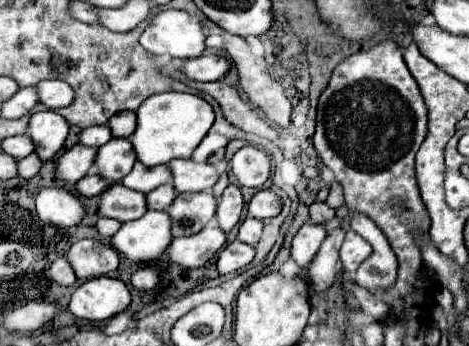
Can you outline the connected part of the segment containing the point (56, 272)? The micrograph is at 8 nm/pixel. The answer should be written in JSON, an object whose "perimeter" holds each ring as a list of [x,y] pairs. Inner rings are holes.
{"perimeter":[[[63,256],[63,258],[57,258],[57,260],[51,264],[51,278],[53,278],[57,284],[61,284],[61,286],[71,286],[71,284],[77,280],[77,276],[75,276],[75,272],[73,272],[73,268],[69,266],[69,262],[67,262],[65,256]]]}

